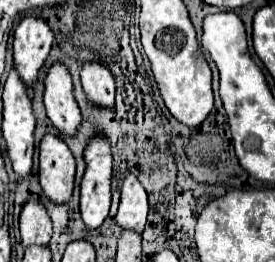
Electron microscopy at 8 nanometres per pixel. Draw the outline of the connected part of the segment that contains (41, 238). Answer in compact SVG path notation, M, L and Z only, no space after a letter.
M29 198L21 210L19 216L19 228L21 228L21 240L25 246L39 244L45 246L51 240L51 218L45 210L45 206L39 200Z

